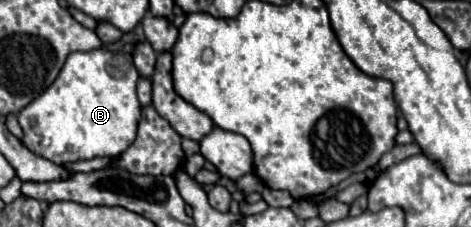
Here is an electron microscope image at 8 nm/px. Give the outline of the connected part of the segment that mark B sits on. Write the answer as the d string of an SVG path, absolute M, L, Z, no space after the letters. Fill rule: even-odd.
M96 48L88 52L74 52L66 58L54 84L32 100L18 114L18 122L24 130L24 146L34 154L44 156L56 164L68 164L78 160L92 160L96 156L118 156L124 152L130 142L136 138L138 120L140 120L140 102L136 96L138 70L134 68L132 58L119 52L114 54L108 48ZM112 58L122 59L122 70L112 70Z

